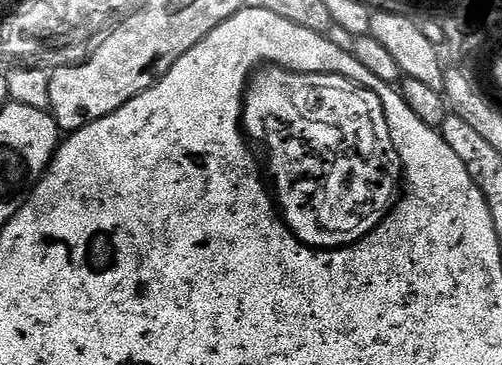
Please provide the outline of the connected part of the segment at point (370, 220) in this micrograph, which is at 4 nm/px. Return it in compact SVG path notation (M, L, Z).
M335 76L335 82L337 82L337 84L333 84L335 88L351 92L353 96L357 96L365 104L365 108L367 108L367 130L371 130L373 154L371 156L353 156L353 154L351 156L273 156L270 153L266 153L265 156L266 171L268 173L270 173L269 171L275 172L275 188L273 184L273 192L277 197L278 207L281 209L279 228L283 228L283 232L287 232L287 236L291 236L291 240L295 240L295 244L299 244L299 248L307 248L307 252L315 252L315 256L335 256L335 252L351 252L351 248L359 248L359 244L363 244L363 240L371 240L371 236L375 236L375 232L379 232L379 228L383 228L383 224L387 224L387 213L395 207L397 193L401 188L399 181L401 176L399 155L393 146L393 138L391 137L392 128L385 122L385 110L381 106L381 98L377 98L377 94L374 93L371 86L364 88L365 86L362 83L346 80L340 76Z

